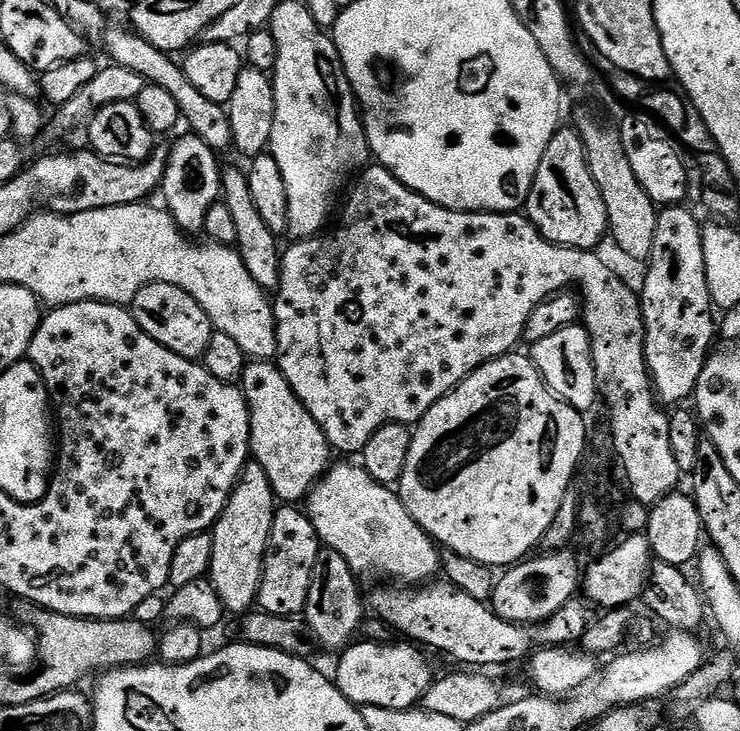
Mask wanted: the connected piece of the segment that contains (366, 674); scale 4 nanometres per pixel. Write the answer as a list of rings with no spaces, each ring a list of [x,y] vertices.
[[[364,640],[349,644],[339,653],[340,661],[336,664],[334,675],[336,689],[352,704],[364,708],[385,708],[399,712],[415,709],[433,682],[432,664],[415,643],[396,643],[376,644],[373,640]]]

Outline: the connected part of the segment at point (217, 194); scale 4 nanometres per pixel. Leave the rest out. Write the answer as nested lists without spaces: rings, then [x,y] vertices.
[[[185,134],[176,145],[168,148],[168,165],[164,171],[163,207],[172,215],[172,221],[180,227],[185,234],[203,233],[206,213],[210,206],[214,206],[221,199],[222,189],[220,177],[222,164],[219,164],[217,153],[212,151],[202,138]]]

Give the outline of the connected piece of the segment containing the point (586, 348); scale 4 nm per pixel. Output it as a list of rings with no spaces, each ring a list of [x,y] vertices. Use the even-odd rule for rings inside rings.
[[[577,322],[550,334],[550,338],[542,338],[542,342],[531,345],[530,359],[540,371],[540,377],[548,385],[555,396],[578,410],[588,414],[598,404],[598,385],[596,383],[596,367],[592,357],[592,337],[583,323]]]

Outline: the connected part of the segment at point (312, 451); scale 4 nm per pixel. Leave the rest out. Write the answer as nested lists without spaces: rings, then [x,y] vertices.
[[[248,362],[244,365],[242,391],[250,418],[250,456],[266,470],[277,501],[300,502],[316,487],[330,467],[334,456],[326,434],[314,422],[306,406],[294,394],[287,378],[272,362]]]

